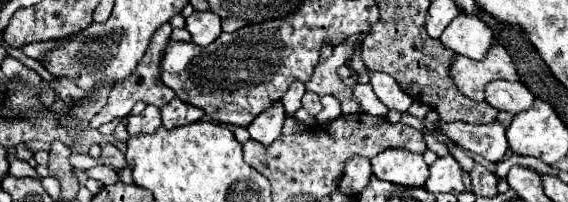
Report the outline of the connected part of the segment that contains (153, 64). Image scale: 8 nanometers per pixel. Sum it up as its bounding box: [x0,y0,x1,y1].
[89,24,175,128]

